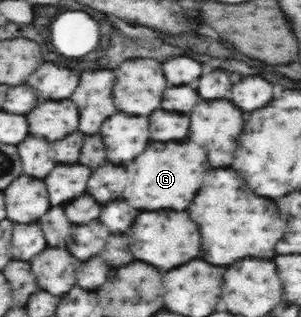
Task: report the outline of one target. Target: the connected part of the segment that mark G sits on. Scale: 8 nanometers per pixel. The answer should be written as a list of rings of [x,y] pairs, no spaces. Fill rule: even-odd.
[[[183,140],[183,142],[167,142],[167,144],[151,142],[141,156],[125,164],[125,170],[131,178],[131,184],[125,188],[123,198],[133,208],[139,210],[171,208],[179,212],[193,202],[211,166],[207,162],[207,152],[199,144],[191,140]]]

